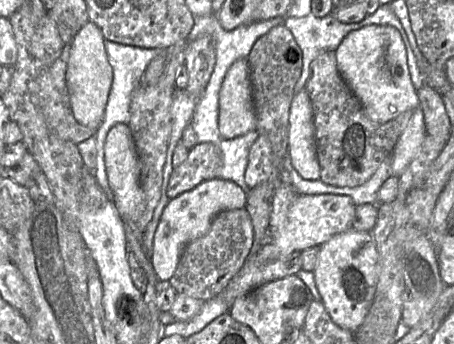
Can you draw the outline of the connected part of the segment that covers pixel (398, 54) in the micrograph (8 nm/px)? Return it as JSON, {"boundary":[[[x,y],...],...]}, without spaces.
{"boundary":[[[369,25],[349,32],[335,51],[337,68],[368,118],[383,124],[419,106],[409,74],[406,49],[399,31],[389,25]]]}

